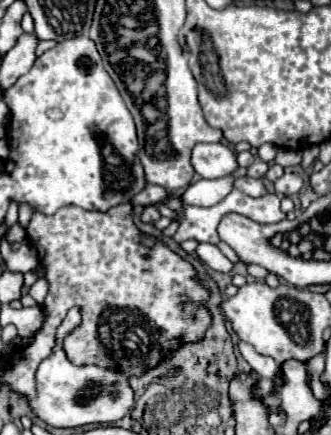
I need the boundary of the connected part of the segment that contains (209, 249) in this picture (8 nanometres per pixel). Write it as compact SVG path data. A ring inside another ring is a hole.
M200 243L198 247L196 247L196 255L198 255L198 259L202 261L202 263L206 263L210 269L214 269L214 271L222 271L222 273L228 273L228 271L232 271L232 263L224 257L224 253L216 247L216 245L212 245L212 243Z

